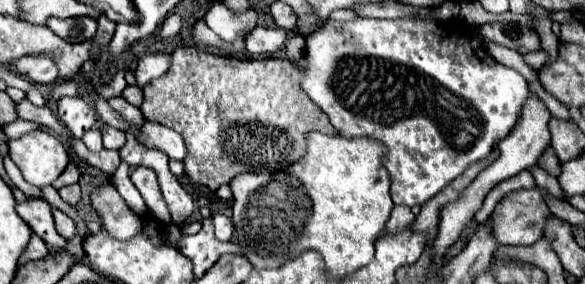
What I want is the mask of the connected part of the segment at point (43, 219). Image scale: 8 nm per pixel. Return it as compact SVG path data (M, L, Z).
M28 198L26 202L16 204L16 212L20 214L22 220L26 220L26 224L48 244L48 246L56 246L56 248L66 248L68 242L56 232L56 224L54 224L54 214L52 214L52 206L42 200L42 198Z

